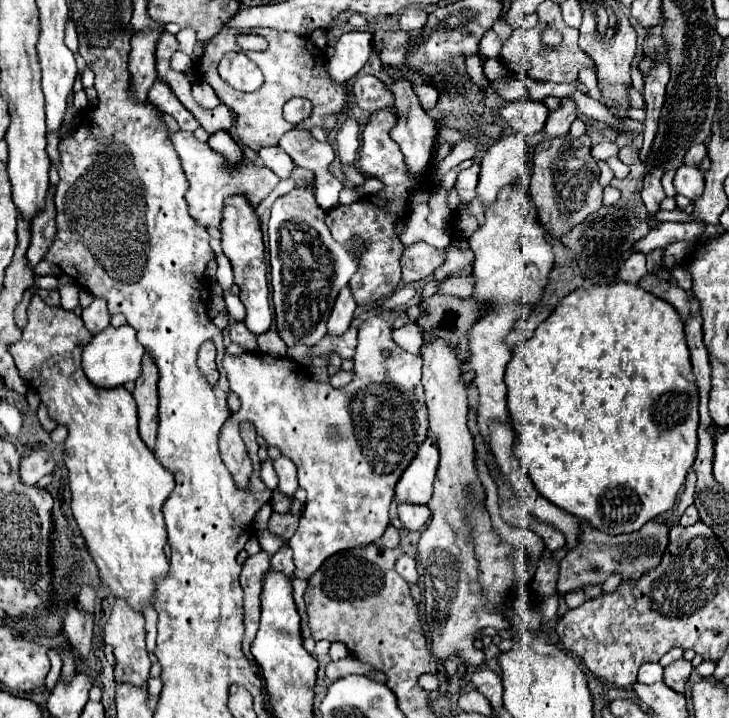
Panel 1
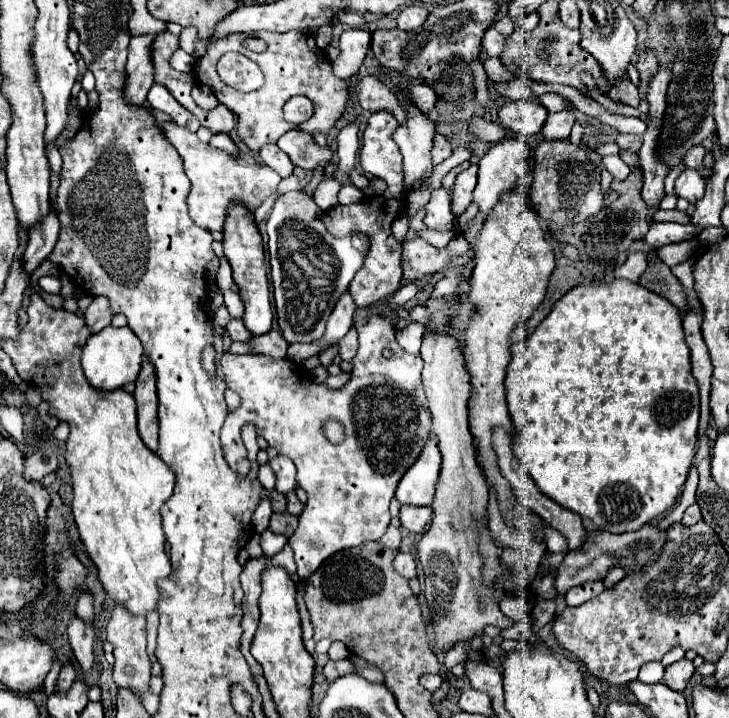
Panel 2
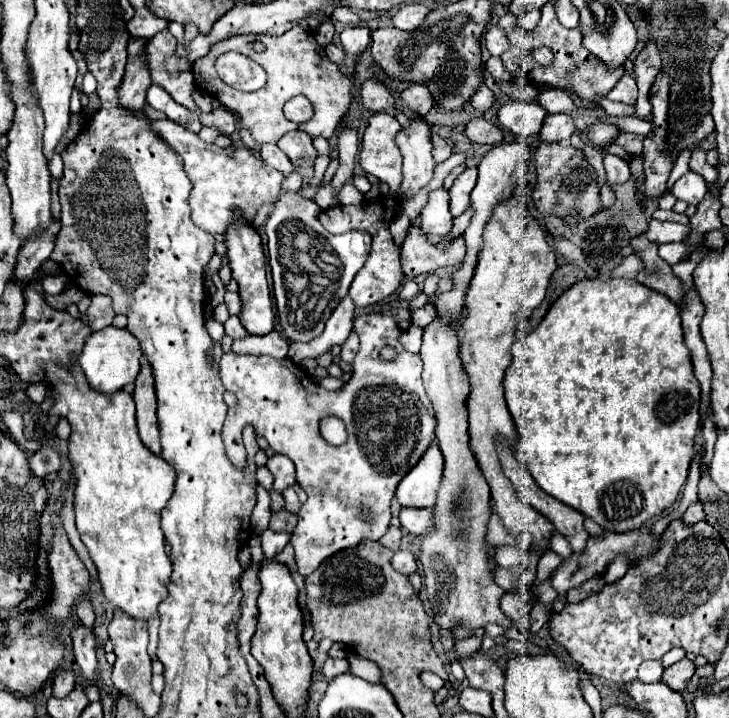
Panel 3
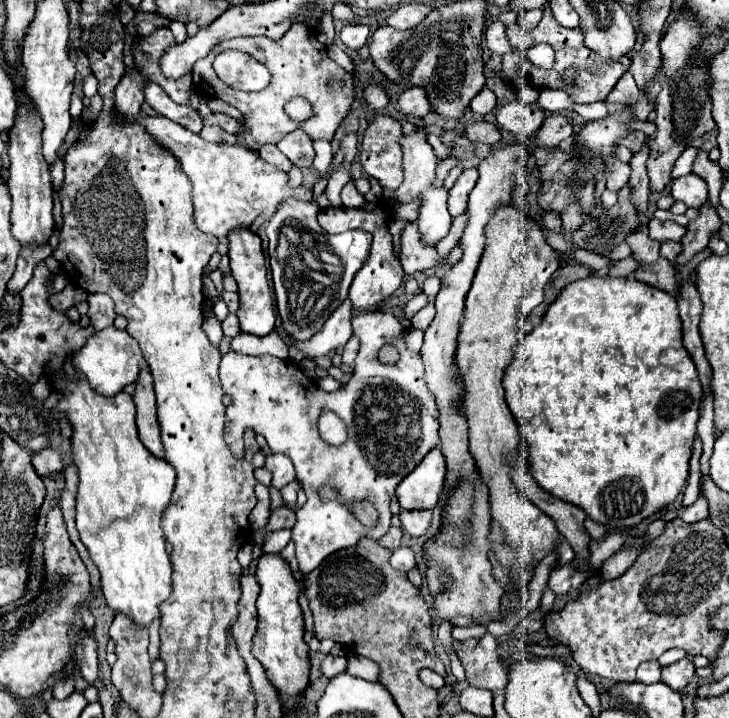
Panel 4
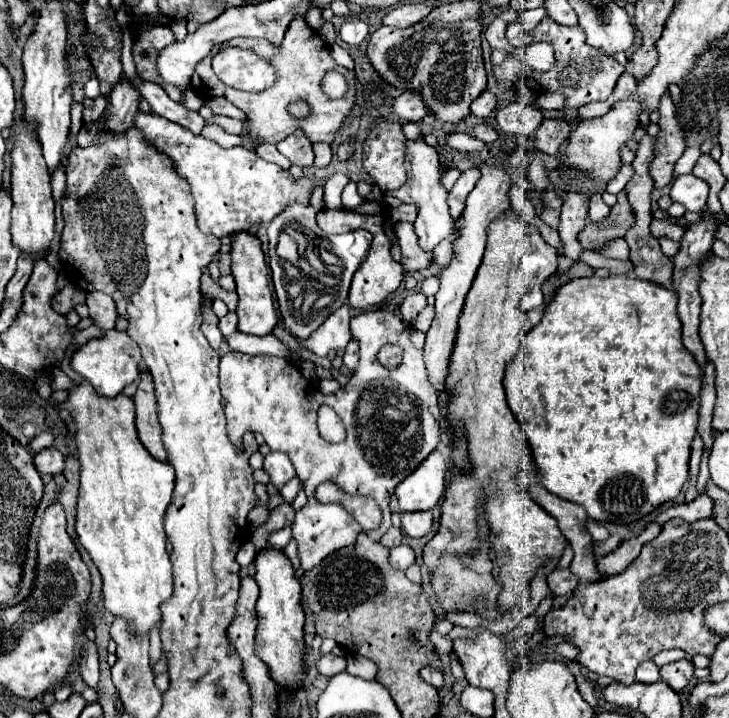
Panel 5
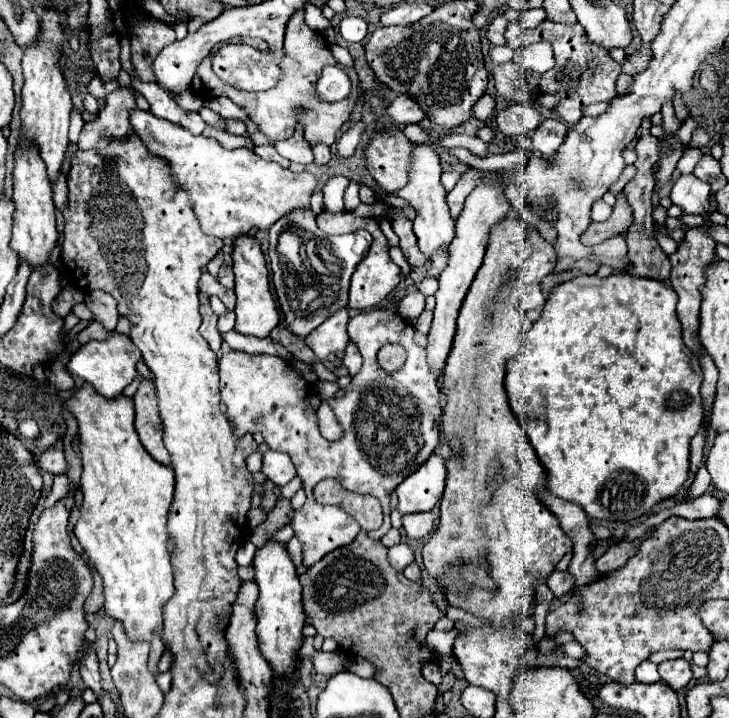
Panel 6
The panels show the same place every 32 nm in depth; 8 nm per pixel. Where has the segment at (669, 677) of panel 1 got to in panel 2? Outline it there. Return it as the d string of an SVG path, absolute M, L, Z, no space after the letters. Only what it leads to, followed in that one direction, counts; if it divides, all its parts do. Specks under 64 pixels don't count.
M682 658L682 660L678 660L678 662L674 662L674 664L670 664L670 666L666 668L662 682L664 682L666 686L670 686L672 690L682 692L682 690L686 688L688 680L692 678L692 674L694 674L694 664L692 664L690 660Z

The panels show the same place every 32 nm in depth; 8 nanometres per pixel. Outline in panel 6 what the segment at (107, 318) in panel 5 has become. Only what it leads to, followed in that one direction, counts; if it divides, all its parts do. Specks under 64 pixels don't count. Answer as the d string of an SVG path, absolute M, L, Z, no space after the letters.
M104 290L88 292L86 304L92 310L94 320L102 322L104 328L108 328L108 330L116 328L120 314L118 314L118 308L116 308L116 300L108 292L104 292Z

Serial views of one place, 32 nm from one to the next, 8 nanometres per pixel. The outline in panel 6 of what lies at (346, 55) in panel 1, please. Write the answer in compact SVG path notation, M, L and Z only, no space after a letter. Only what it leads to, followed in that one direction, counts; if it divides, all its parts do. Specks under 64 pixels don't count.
M346 14L340 22L340 34L344 40L348 42L362 42L364 36L368 32L368 26L364 22L362 16L354 16L354 14Z

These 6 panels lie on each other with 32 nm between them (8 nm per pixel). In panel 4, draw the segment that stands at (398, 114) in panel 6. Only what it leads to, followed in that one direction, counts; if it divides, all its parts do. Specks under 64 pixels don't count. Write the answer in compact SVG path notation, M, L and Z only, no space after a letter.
M408 88L398 96L396 108L406 120L420 120L430 112L430 104L426 92L422 88Z

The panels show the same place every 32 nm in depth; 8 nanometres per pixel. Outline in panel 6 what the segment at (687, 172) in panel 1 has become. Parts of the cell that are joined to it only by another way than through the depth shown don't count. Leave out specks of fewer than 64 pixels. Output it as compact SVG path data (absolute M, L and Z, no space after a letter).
M694 174L680 176L672 186L672 204L680 206L684 214L706 216L710 208L710 188Z

